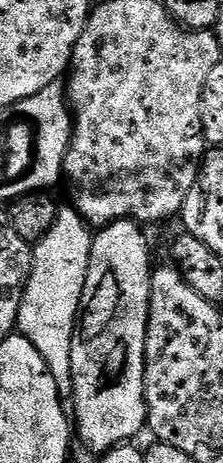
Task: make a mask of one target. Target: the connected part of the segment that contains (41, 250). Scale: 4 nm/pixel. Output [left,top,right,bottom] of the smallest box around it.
[17,208,94,398]

